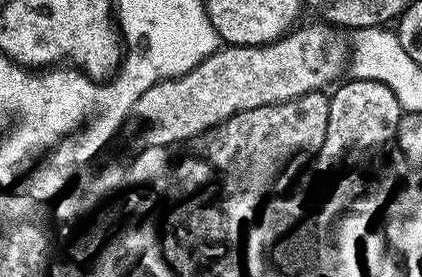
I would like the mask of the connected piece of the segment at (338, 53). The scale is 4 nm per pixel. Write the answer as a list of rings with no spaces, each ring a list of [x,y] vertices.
[[[323,21],[312,22],[316,23],[308,23],[305,27],[297,26],[275,43],[266,43],[263,47],[221,46],[213,55],[194,65],[190,73],[182,73],[173,79],[163,79],[150,85],[150,89],[146,89],[146,93],[142,93],[138,101],[134,101],[126,131],[132,134],[133,141],[140,149],[147,147],[172,149],[175,148],[175,143],[184,143],[192,138],[195,140],[211,127],[217,127],[222,121],[234,117],[234,113],[242,113],[246,109],[256,109],[262,105],[281,103],[311,91],[324,91],[327,83],[335,84],[345,74],[350,56],[350,43],[348,47],[347,41],[340,36],[343,34],[337,28]]]

